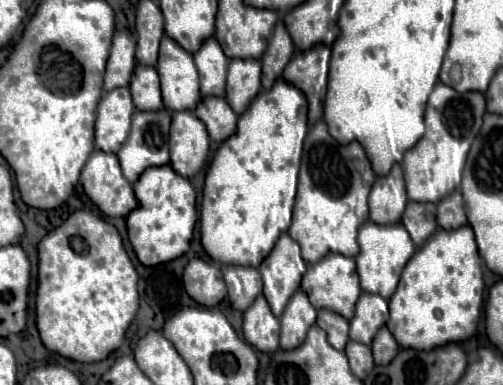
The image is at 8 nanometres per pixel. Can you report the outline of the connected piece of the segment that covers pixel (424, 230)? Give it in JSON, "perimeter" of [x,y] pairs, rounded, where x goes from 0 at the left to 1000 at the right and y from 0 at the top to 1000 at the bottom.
{"perimeter":[[[813,525],[809,540],[805,540],[805,551],[801,551],[797,577],[809,592],[813,613],[825,623],[825,634],[837,639],[841,623],[849,623],[849,613],[857,613],[869,597],[865,530]]]}

